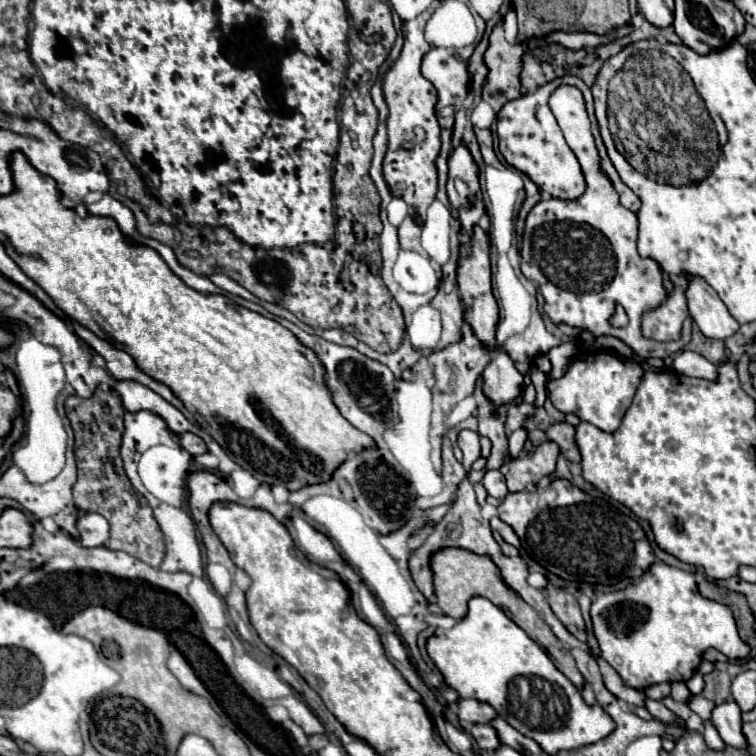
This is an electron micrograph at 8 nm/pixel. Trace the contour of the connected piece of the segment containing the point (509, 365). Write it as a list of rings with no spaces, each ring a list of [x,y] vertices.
[[[496,348],[492,352],[490,364],[482,372],[482,392],[498,408],[514,402],[522,392],[522,374],[516,370],[512,358]]]

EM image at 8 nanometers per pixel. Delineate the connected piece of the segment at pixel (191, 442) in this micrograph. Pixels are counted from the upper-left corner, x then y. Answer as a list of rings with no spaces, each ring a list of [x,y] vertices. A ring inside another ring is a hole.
[[[186,432],[186,434],[180,436],[180,444],[182,444],[192,456],[200,456],[200,454],[206,452],[204,440],[202,440],[200,436],[196,436],[196,434],[190,434],[190,432]]]

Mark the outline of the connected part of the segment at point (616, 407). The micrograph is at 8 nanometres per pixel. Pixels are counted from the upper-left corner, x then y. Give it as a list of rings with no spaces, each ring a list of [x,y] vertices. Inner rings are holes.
[[[590,350],[574,358],[560,380],[548,382],[548,398],[556,410],[572,412],[580,420],[590,422],[602,432],[612,434],[620,426],[622,416],[628,410],[642,376],[644,368],[640,364],[604,350]]]

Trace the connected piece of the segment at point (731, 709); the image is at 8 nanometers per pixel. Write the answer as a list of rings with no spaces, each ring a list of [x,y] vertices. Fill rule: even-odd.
[[[724,702],[718,704],[712,712],[712,724],[720,732],[722,740],[732,748],[746,748],[748,742],[742,734],[742,718],[740,708],[736,708],[736,702]]]

